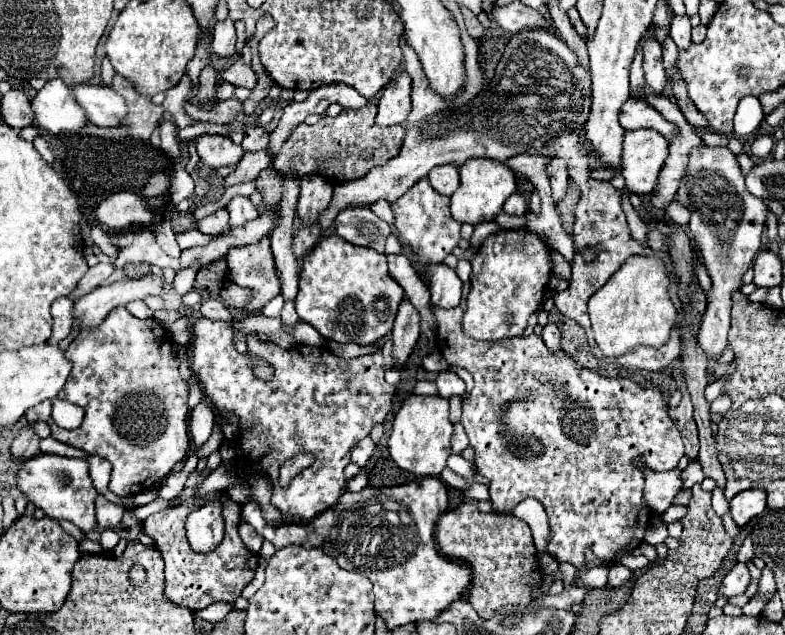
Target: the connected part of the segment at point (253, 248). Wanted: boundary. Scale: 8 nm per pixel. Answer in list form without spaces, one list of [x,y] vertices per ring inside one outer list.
[[[266,235],[266,239],[262,239],[262,243],[252,243],[250,247],[230,247],[228,255],[226,255],[226,263],[228,263],[228,273],[224,283],[238,283],[238,287],[246,287],[250,291],[250,303],[246,303],[244,311],[246,313],[260,313],[260,309],[274,299],[276,295],[280,295],[280,275],[278,269],[274,265],[274,255],[270,251],[270,235]]]

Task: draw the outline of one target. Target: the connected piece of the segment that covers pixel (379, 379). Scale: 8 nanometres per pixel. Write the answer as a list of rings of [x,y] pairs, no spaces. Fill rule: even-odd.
[[[200,317],[194,323],[194,341],[190,343],[190,369],[210,405],[220,415],[230,413],[238,417],[240,435],[236,443],[240,443],[240,449],[236,449],[232,467],[246,479],[252,475],[268,477],[272,485],[272,505],[282,513],[290,511],[290,515],[310,521],[318,513],[334,507],[346,491],[342,471],[350,463],[350,451],[360,439],[370,435],[376,423],[384,421],[392,407],[396,387],[384,381],[384,359],[380,351],[346,361],[324,347],[298,345],[282,349],[250,333],[246,335],[248,353],[266,357],[276,369],[276,379],[262,381],[252,375],[248,357],[236,351],[236,333],[234,321],[210,321]],[[298,453],[312,453],[316,461],[300,471],[288,489],[280,489],[280,465]]]

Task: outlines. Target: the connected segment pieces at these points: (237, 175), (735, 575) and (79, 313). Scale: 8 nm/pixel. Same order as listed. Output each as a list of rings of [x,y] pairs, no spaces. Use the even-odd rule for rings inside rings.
[[[265,150],[255,153],[245,152],[240,159],[240,163],[236,165],[236,169],[224,179],[224,187],[230,187],[234,183],[250,183],[256,179],[256,175],[262,171],[262,167],[270,166],[269,153]]]
[[[736,563],[730,573],[724,577],[718,593],[724,595],[724,597],[732,597],[732,595],[742,595],[746,591],[750,583],[750,573],[748,573],[748,567],[744,563]]]
[[[148,275],[142,279],[122,279],[106,287],[96,287],[92,293],[74,301],[74,325],[80,331],[92,331],[114,307],[126,305],[134,299],[144,299],[146,295],[160,295],[162,285],[164,279]]]

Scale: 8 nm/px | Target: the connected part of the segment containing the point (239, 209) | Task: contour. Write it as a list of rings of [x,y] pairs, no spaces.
[[[234,197],[226,209],[230,213],[230,227],[242,227],[242,223],[258,217],[258,211],[248,197]]]

